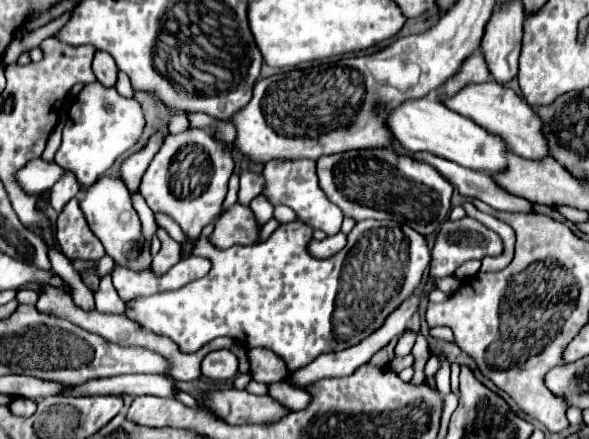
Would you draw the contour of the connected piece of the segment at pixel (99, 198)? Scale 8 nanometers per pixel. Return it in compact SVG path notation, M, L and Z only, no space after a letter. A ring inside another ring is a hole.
M100 177L90 187L84 189L84 197L80 199L80 209L86 215L86 221L92 233L102 241L106 255L110 255L118 265L130 269L148 269L150 267L150 243L140 233L140 219L136 209L132 207L130 193L120 179Z

